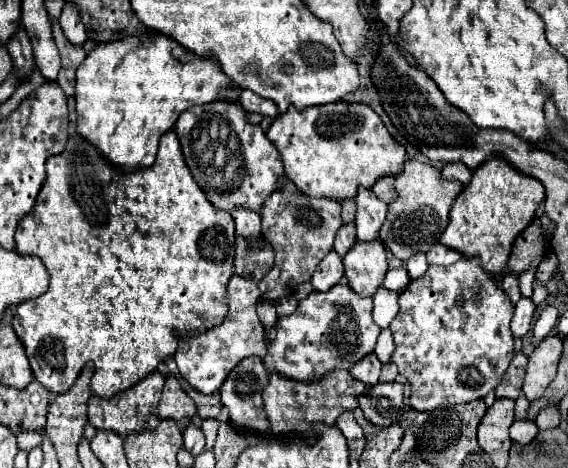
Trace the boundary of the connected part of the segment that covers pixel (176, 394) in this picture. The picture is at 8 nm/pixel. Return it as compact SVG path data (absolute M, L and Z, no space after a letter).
M168 374L164 390L162 390L160 404L158 404L158 416L160 418L172 418L172 420L176 420L178 426L184 430L190 424L190 420L192 420L194 414L196 414L196 404L182 390L180 382L172 374Z

